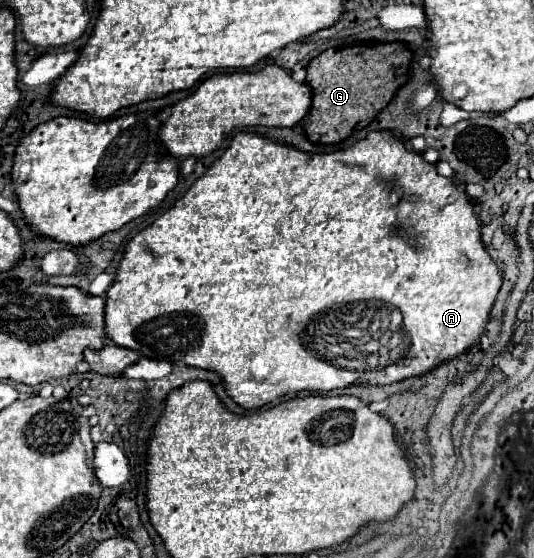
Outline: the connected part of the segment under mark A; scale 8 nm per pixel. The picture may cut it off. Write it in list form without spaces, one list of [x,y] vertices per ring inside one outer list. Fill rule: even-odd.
[[[389,130],[369,132],[365,140],[327,154],[311,154],[255,132],[239,132],[233,136],[221,158],[215,160],[213,166],[205,172],[205,176],[201,176],[173,208],[169,208],[161,218],[157,218],[149,228],[139,232],[127,244],[117,278],[107,290],[107,336],[117,346],[137,350],[147,358],[185,362],[189,366],[215,370],[225,380],[227,394],[247,410],[261,408],[265,404],[277,402],[283,396],[303,390],[329,392],[353,384],[395,384],[431,372],[439,364],[461,356],[483,338],[487,320],[491,318],[491,308],[503,284],[503,276],[499,264],[485,250],[479,226],[481,224],[475,214],[475,204],[469,194],[459,188],[453,178],[441,176],[435,170],[435,164],[425,162],[421,152],[407,148],[407,140],[395,136]],[[403,202],[413,202],[407,220],[401,220]],[[395,308],[401,312],[403,328],[407,332],[407,336],[397,336],[403,342],[401,352],[397,350],[397,338],[393,332],[389,332],[389,316]]]

